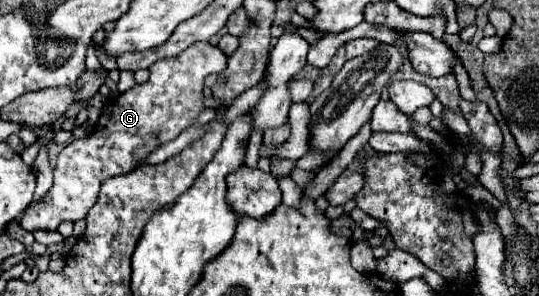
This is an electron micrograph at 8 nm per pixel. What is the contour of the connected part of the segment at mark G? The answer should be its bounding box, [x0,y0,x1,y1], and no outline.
[20,41,228,231]

